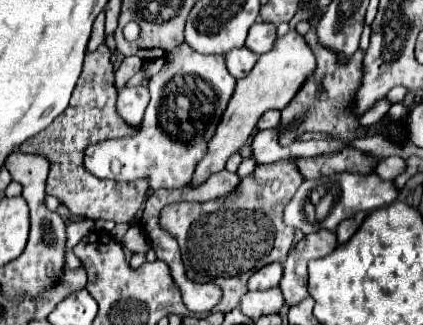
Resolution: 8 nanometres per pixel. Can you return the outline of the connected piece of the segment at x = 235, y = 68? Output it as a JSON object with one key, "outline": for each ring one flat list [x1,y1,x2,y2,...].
{"outline":[[246,47,232,49,230,53,226,53,226,67,234,79,246,77,252,71,252,67,256,65,256,61,258,61,258,57]]}

